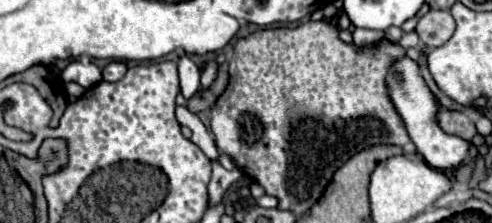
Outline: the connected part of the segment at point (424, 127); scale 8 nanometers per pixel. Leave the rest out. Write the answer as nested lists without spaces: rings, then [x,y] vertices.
[[[402,56],[390,66],[390,70],[386,74],[386,88],[388,88],[390,100],[396,108],[396,112],[400,114],[404,128],[408,130],[408,136],[414,142],[418,154],[436,170],[458,170],[462,166],[464,158],[468,156],[470,144],[466,140],[462,140],[460,136],[446,134],[440,128],[440,124],[438,124],[440,104],[438,104],[436,96],[432,94],[432,90],[428,88],[428,84],[424,82],[424,78],[420,76],[418,64],[410,56]]]

